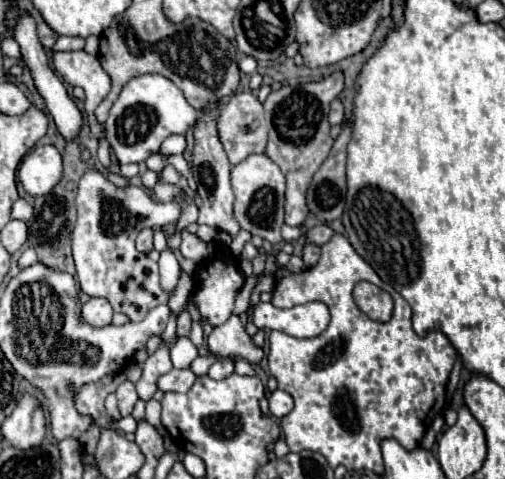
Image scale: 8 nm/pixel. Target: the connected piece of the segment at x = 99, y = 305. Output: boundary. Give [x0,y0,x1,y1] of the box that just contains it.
[81,298,113,326]

